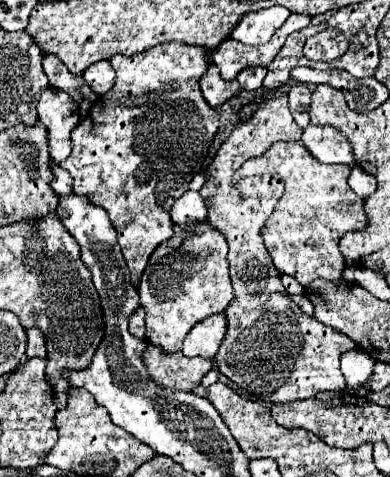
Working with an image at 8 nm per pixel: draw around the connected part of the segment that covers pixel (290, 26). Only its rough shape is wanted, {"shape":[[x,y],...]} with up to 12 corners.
{"shape":[[289,16],[267,44],[245,46],[231,38],[211,60],[223,80],[253,66],[269,66],[287,36],[307,26]]}

